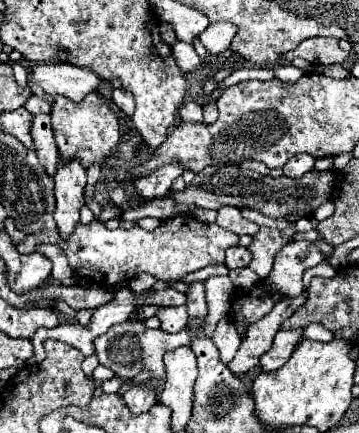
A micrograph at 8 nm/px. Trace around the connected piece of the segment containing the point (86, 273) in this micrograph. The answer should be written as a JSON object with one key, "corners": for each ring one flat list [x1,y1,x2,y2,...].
{"corners":[[179,214,163,220,161,226,151,232,139,226,133,226,131,230,109,230,99,220,91,220,89,224,77,222,77,228,69,240,61,240,57,228,33,232,21,244,17,244,17,250,23,254,33,254,37,252,37,244,55,244,65,252,69,268,77,278,91,280,103,288,119,288,141,272,151,274,157,280,181,280,185,274,197,272,211,262,223,262,223,252,237,242,237,234,217,224,199,222,191,214]]}

